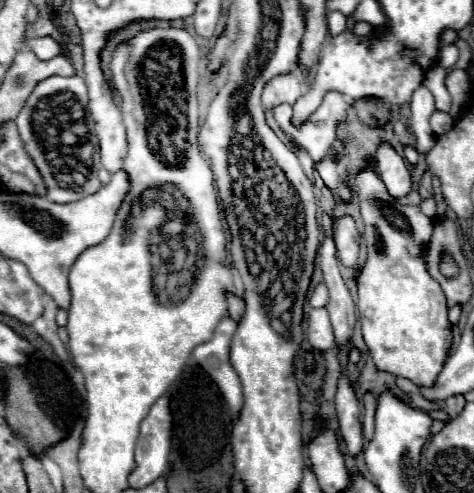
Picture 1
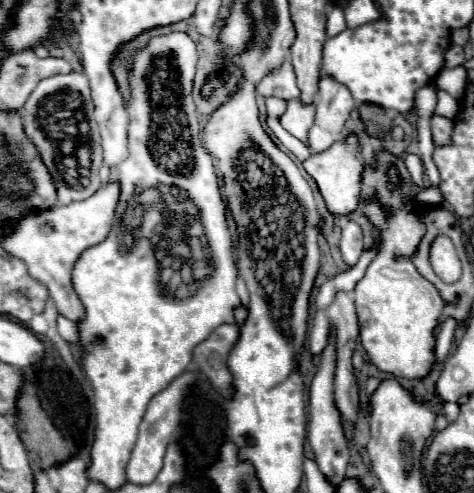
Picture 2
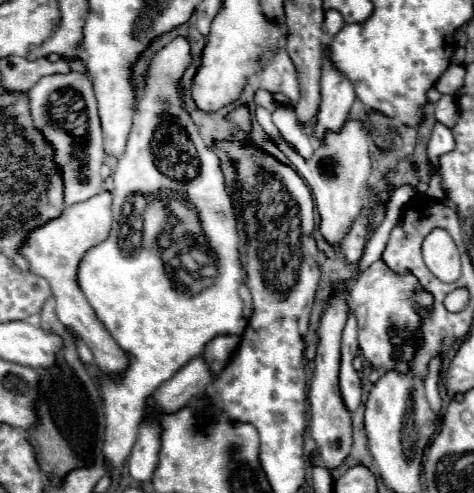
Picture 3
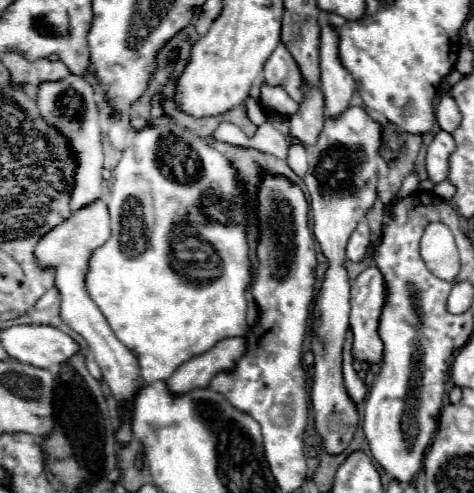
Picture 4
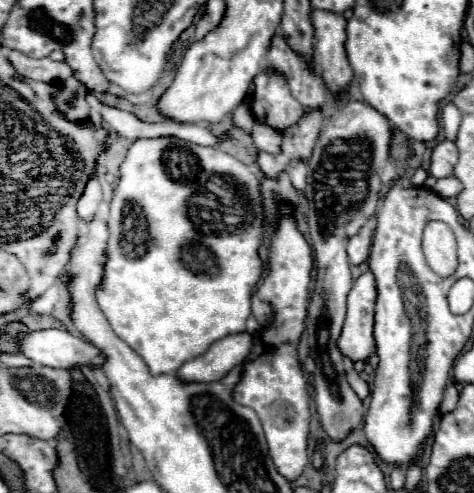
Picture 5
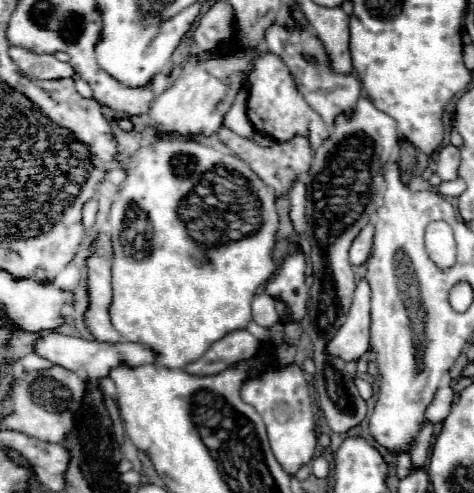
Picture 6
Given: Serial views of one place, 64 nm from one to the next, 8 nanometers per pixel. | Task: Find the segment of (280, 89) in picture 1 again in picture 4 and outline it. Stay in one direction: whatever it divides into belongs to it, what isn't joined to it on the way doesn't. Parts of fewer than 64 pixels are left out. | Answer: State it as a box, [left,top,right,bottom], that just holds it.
[262,42,304,102]

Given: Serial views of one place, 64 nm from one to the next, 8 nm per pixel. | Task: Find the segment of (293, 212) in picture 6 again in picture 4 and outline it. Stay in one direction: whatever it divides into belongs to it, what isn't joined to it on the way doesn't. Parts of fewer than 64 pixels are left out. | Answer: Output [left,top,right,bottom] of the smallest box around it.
[286,138,308,178]

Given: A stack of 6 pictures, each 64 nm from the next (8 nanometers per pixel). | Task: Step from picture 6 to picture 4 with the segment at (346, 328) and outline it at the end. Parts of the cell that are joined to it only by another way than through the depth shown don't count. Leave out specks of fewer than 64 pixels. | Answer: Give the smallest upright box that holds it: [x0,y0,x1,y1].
[350,266,386,362]

